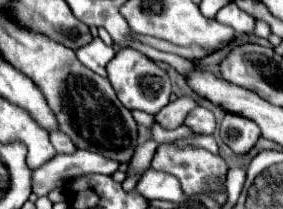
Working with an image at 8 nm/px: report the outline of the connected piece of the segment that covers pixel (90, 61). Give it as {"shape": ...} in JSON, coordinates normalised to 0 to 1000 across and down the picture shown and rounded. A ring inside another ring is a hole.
{"shape":[[[332,182],[311,220],[283,230],[269,249],[269,268],[325,344],[339,344],[353,364],[375,364],[375,306],[410,268],[410,249],[403,249],[396,220],[375,220],[353,182]]]}

